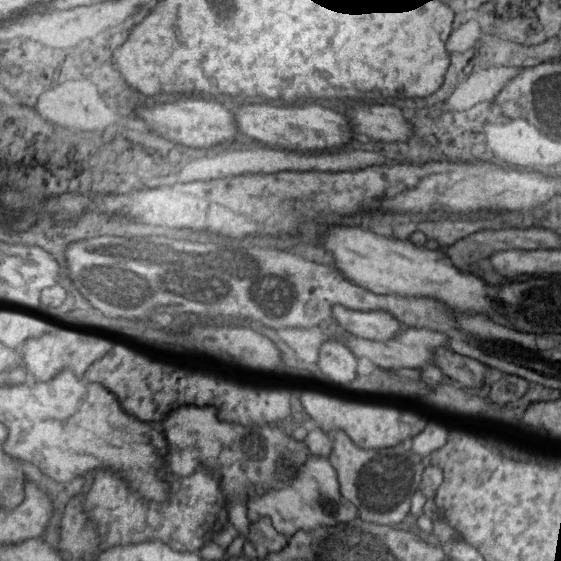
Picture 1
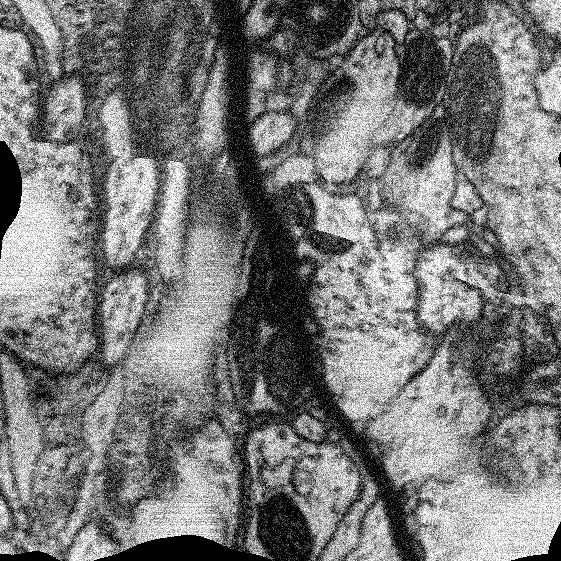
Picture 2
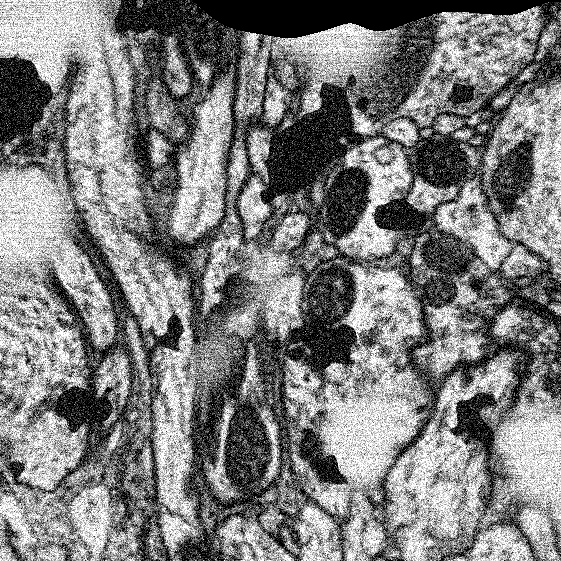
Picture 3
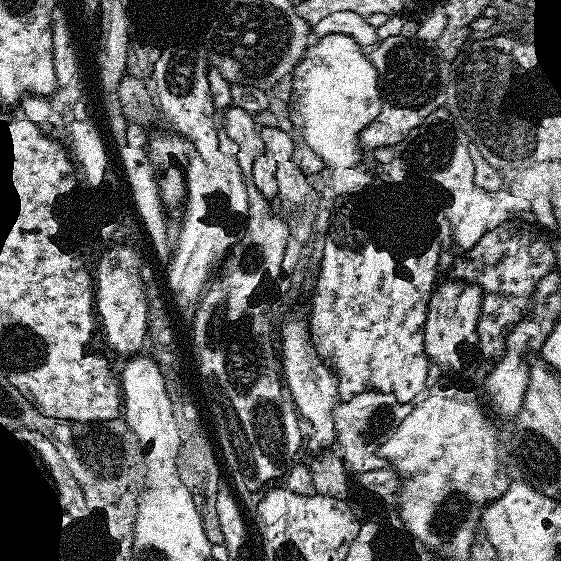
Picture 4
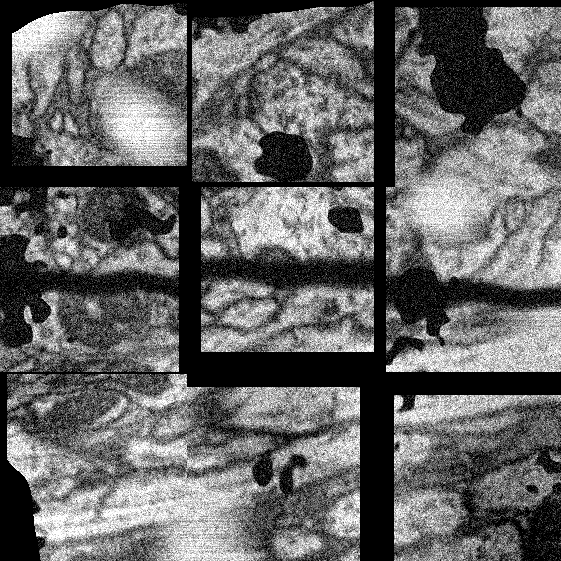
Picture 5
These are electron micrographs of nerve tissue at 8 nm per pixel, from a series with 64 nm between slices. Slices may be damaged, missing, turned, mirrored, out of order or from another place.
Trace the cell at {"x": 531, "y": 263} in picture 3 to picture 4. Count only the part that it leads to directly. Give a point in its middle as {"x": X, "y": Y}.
{"x": 486, "y": 178}

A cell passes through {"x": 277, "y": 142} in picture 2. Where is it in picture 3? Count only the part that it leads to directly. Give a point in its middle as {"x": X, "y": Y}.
{"x": 291, "y": 233}

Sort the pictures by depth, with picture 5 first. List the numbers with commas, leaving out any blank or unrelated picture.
5, 4, 2, 1, 3

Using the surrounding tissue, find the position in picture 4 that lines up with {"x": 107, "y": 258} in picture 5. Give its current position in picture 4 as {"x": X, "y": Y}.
{"x": 369, "y": 63}

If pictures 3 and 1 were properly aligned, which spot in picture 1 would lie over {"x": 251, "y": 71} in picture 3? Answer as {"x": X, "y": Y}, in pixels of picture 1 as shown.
{"x": 516, "y": 348}

